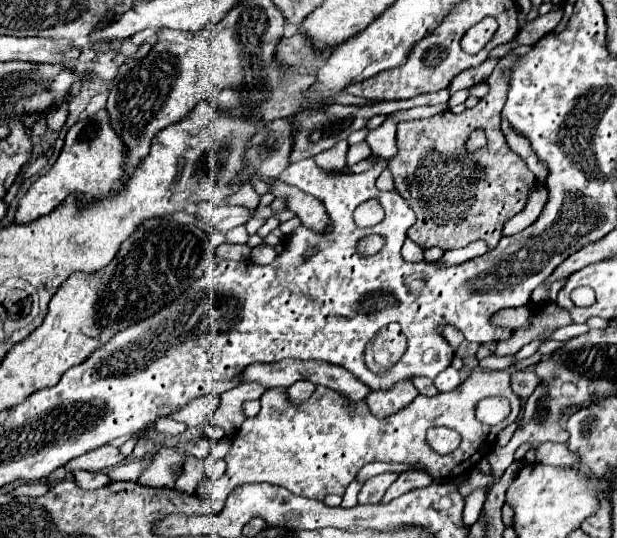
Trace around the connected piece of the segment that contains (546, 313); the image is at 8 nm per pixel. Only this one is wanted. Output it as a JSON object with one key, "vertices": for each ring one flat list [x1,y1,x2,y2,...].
{"vertices":[[546,302,542,306,536,306,532,310,532,318,530,324,524,328,516,328,510,336,510,340,502,340,498,342,496,354,498,356,508,356,518,352,524,344,530,344,534,340,544,340,546,336,550,336,556,328,568,326,572,324,572,316,570,312,566,312,564,308,560,308,554,302]]}

